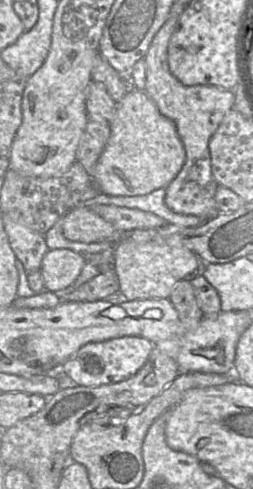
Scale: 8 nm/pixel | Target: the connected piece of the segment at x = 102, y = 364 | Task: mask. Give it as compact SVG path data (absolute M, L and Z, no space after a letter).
M124 336L83 345L58 371L69 376L79 386L100 386L121 382L133 376L147 361L153 348L149 340Z

